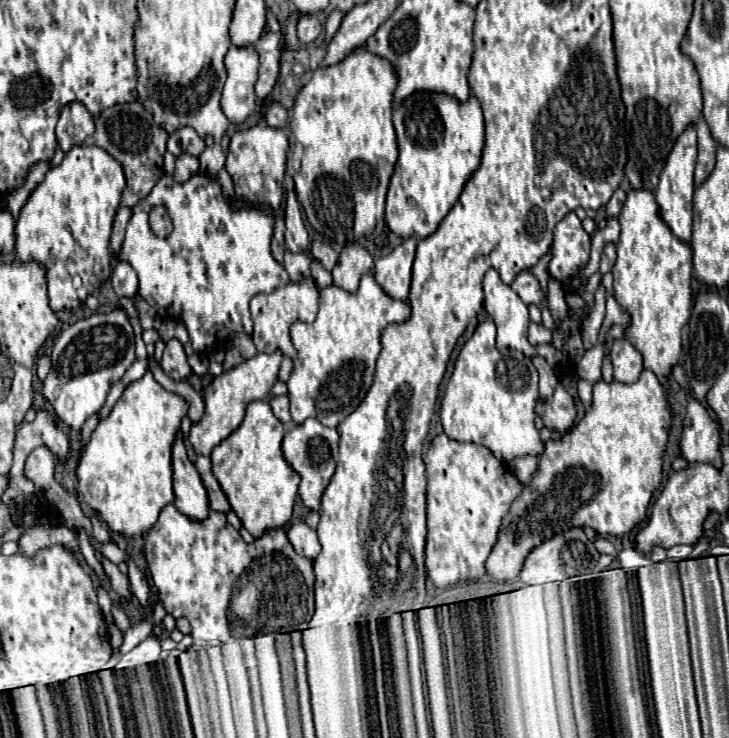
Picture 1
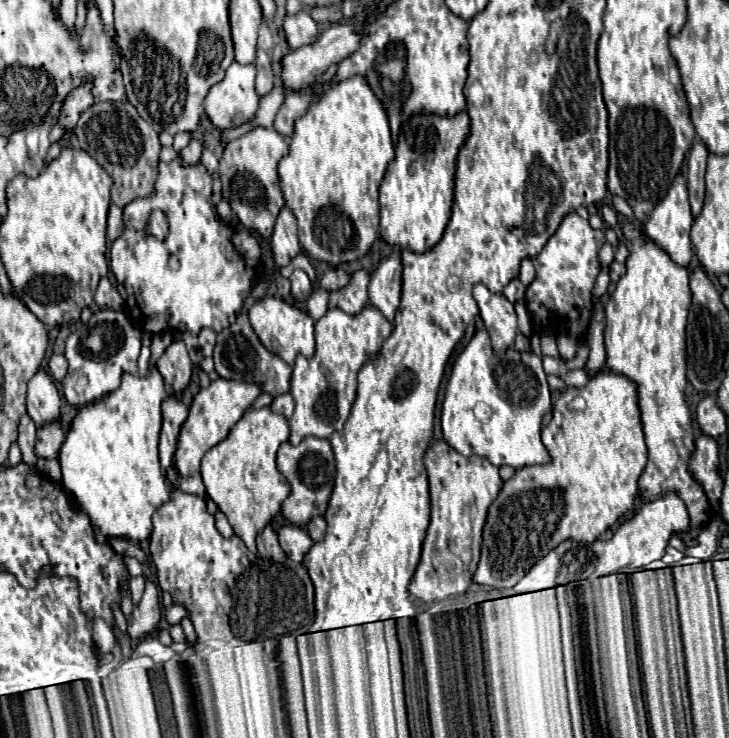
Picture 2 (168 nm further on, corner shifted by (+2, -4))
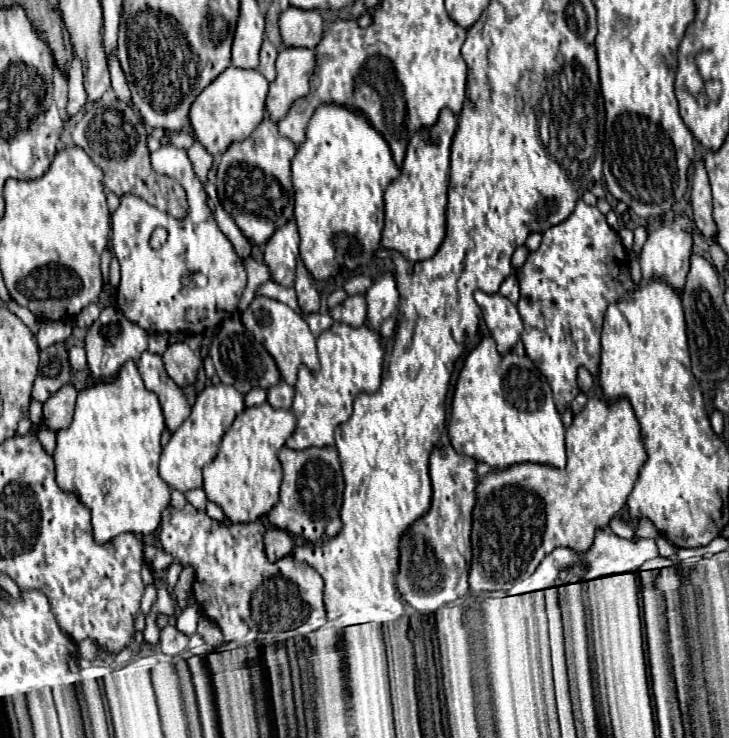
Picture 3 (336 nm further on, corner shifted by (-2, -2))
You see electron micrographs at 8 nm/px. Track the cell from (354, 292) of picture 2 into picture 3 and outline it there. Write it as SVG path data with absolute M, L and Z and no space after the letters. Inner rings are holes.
M362 294L348 296L342 304L338 304L336 308L330 310L330 316L336 322L344 322L352 328L358 328L366 322L366 298Z

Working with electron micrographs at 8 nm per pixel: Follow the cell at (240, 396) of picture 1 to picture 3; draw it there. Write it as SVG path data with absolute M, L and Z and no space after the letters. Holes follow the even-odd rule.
M218 384L218 386L204 388L196 398L190 416L174 430L172 438L162 450L162 458L160 458L162 480L170 488L182 494L186 494L188 490L202 488L202 468L216 458L224 432L232 426L234 418L242 410L244 410L244 396L234 386Z

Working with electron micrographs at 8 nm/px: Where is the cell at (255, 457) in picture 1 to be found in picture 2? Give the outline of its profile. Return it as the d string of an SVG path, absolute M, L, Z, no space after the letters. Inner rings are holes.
M248 408L230 434L202 458L202 480L206 494L226 514L234 532L250 550L256 550L256 534L280 514L282 502L290 494L288 480L276 468L276 450L288 440L288 436L290 430L284 416L274 414L270 408Z

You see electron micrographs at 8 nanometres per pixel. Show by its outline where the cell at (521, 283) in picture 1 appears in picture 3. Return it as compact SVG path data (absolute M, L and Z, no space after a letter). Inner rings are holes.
M510 274L504 282L502 282L502 286L500 286L500 294L504 294L512 304L516 304L518 302L518 278L516 278L516 274Z

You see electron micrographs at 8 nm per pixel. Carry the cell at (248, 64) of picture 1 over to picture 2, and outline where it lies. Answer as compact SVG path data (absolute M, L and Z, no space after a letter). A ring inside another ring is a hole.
M234 64L226 70L226 78L212 86L204 106L206 116L222 130L250 122L258 110L258 94L254 90L254 66Z

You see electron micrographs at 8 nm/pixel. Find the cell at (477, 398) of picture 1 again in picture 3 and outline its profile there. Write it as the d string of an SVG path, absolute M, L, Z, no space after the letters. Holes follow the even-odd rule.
M490 336L464 360L447 426L454 450L496 470L522 462L564 468L564 426L554 406L548 380L528 356L518 356L518 364L504 364L502 360Z

